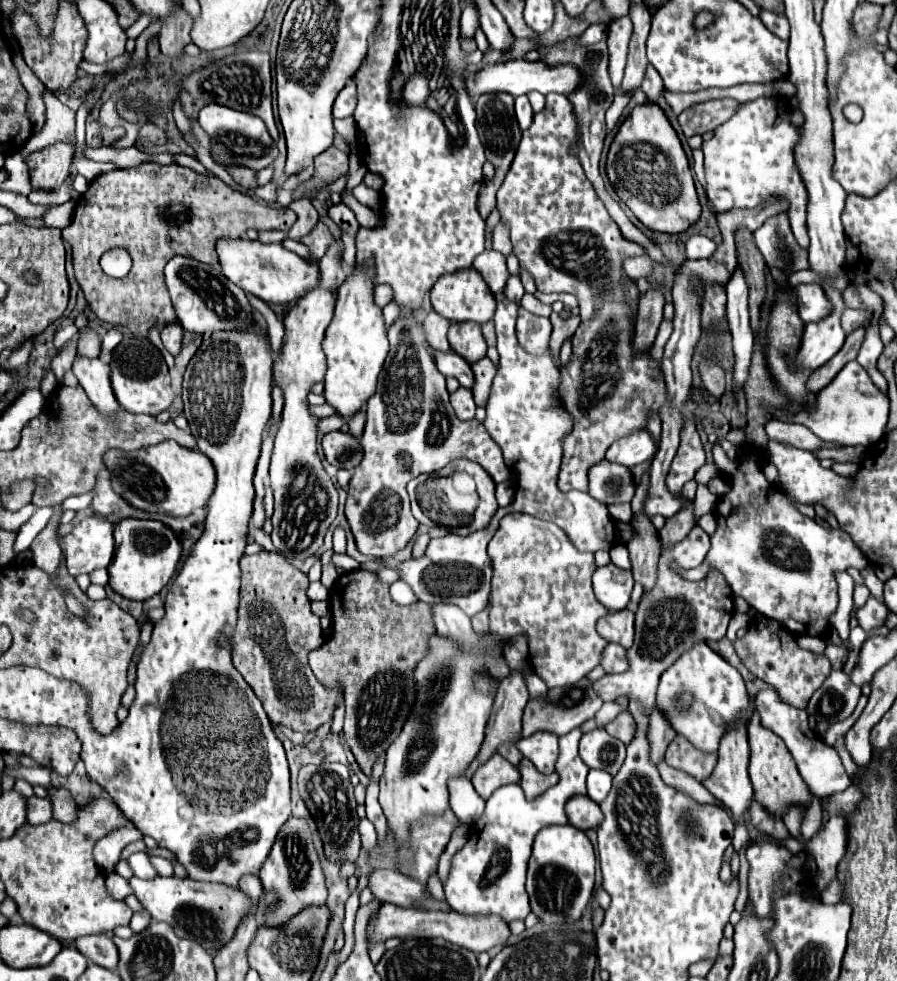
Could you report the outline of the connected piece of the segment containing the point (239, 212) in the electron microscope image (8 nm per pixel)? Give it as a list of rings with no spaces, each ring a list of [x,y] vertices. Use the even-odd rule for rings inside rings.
[[[142,163],[132,169],[116,169],[112,173],[104,173],[96,177],[90,183],[88,193],[80,195],[78,207],[74,209],[72,223],[62,231],[62,239],[68,241],[72,247],[76,281],[84,289],[84,297],[90,309],[96,313],[96,317],[112,325],[122,325],[130,329],[130,333],[134,333],[136,337],[148,337],[148,331],[152,325],[162,327],[162,325],[168,325],[168,321],[176,319],[176,313],[164,283],[164,265],[174,255],[188,255],[202,263],[218,263],[216,243],[220,239],[242,239],[248,229],[258,229],[258,227],[288,231],[294,221],[296,221],[296,213],[292,209],[258,203],[252,197],[232,191],[218,177],[200,175],[180,165]],[[112,247],[126,249],[134,259],[130,273],[122,279],[104,275],[98,263],[102,253]]]

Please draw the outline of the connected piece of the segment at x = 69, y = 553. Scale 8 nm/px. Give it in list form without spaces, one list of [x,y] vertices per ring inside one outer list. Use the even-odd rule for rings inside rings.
[[[71,510],[64,512],[61,515],[60,527],[58,527],[58,533],[64,535],[60,539],[60,545],[62,545],[62,551],[66,553],[68,572],[72,573],[74,577],[80,574],[89,574],[90,571],[100,569],[100,567],[106,567],[114,557],[114,537],[112,537],[112,527],[114,525],[110,521],[102,519],[102,517],[88,517],[72,529],[70,523],[75,515],[76,513]],[[70,529],[72,529],[72,533],[70,533]]]

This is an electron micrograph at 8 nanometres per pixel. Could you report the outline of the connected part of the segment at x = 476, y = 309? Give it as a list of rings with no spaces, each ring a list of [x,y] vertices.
[[[472,267],[454,271],[454,273],[446,273],[444,277],[440,277],[434,283],[434,287],[430,289],[430,299],[432,299],[434,311],[450,321],[474,321],[474,323],[482,325],[482,323],[490,321],[492,313],[496,311],[494,295],[490,293],[484,277]]]

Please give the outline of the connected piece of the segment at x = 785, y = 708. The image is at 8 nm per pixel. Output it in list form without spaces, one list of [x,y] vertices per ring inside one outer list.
[[[760,689],[754,697],[754,707],[756,707],[756,713],[760,715],[760,723],[766,729],[770,729],[772,733],[776,733],[786,743],[786,747],[798,767],[798,773],[802,775],[804,783],[810,787],[810,791],[814,795],[832,795],[832,793],[844,791],[846,787],[852,785],[850,777],[846,775],[846,771],[842,767],[842,761],[840,761],[836,749],[822,743],[822,739],[810,729],[806,711],[800,711],[800,709],[780,701],[776,697],[774,689]]]

